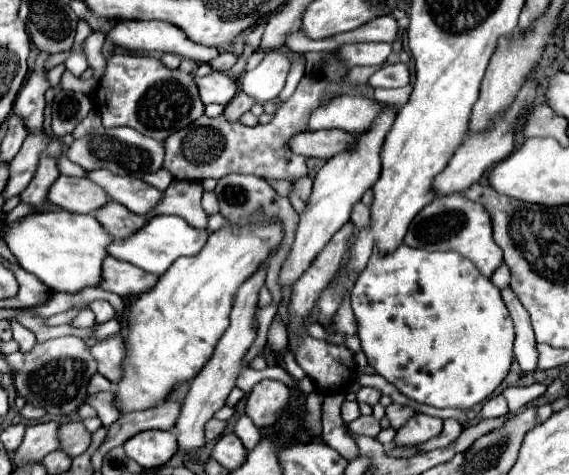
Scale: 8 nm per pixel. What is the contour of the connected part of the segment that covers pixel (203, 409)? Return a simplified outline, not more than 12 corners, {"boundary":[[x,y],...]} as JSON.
{"boundary":[[265,265],[237,291],[231,325],[189,383],[177,419],[185,457],[205,447],[205,423],[225,405],[257,335]]}

